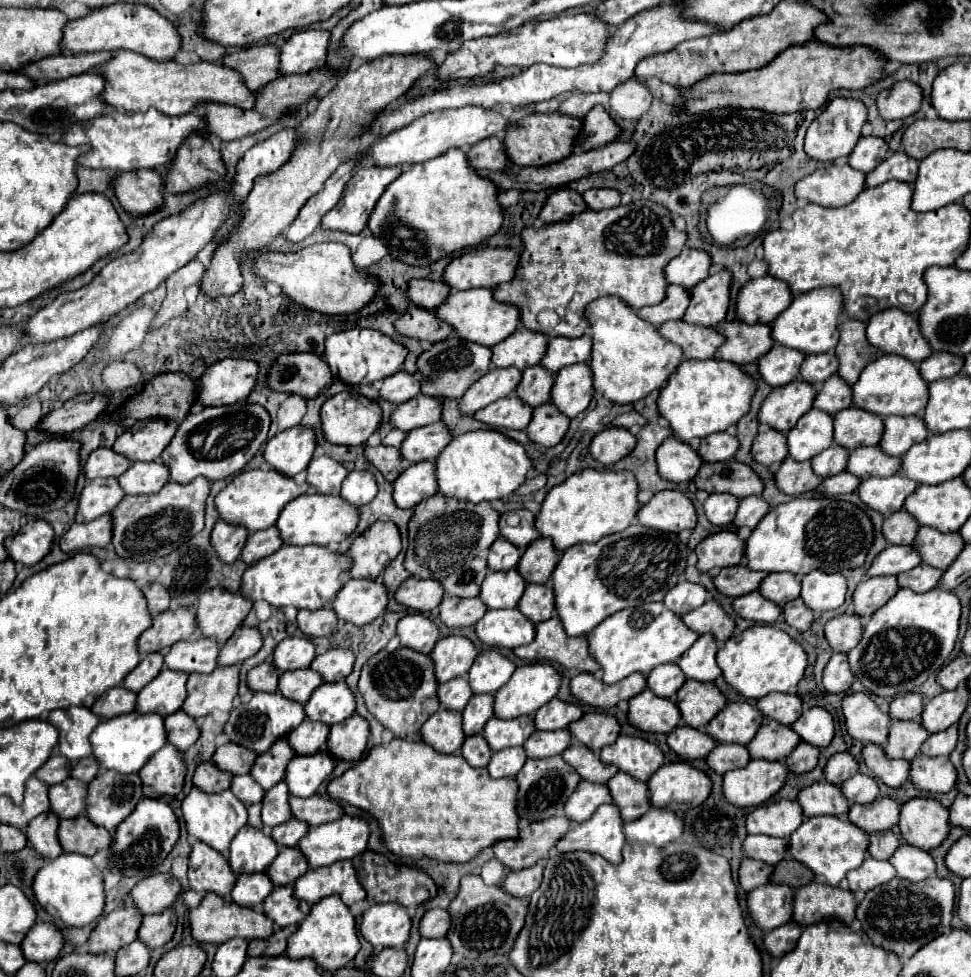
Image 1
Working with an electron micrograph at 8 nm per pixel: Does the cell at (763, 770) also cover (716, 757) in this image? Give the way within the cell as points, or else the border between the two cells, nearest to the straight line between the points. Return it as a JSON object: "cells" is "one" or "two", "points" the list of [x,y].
{"cells":"two","points":[[723,776],[728,771],[733,771],[734,769],[741,769],[742,767],[745,767],[751,761],[751,759]]}

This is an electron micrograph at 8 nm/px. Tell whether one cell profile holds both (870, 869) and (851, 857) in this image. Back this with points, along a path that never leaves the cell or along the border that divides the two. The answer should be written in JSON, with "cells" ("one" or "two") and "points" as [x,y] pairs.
{"cells":"two","points":[[844,883],[846,875],[850,871],[853,871],[854,869],[860,867],[860,865],[862,865],[864,859],[867,856]]}

